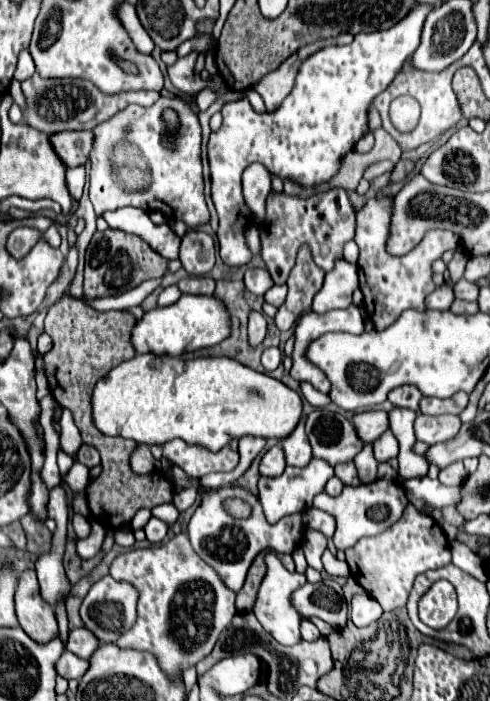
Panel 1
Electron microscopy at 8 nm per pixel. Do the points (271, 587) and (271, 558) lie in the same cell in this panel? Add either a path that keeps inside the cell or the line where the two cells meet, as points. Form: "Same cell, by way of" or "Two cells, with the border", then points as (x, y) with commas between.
Same cell, by way of (275, 573)

